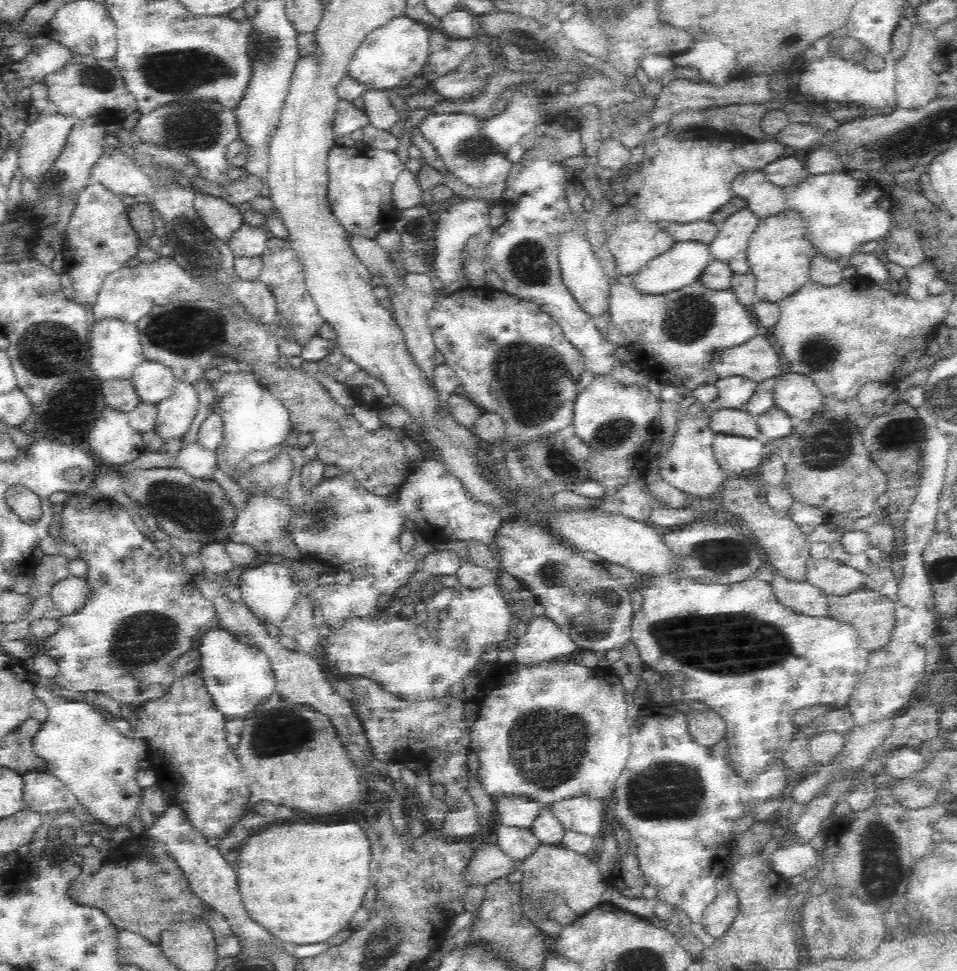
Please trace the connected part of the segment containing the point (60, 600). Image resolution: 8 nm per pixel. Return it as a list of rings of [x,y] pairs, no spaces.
[[[69,574],[64,580],[56,582],[49,596],[55,609],[63,615],[70,615],[86,606],[91,594],[92,587],[85,577]]]

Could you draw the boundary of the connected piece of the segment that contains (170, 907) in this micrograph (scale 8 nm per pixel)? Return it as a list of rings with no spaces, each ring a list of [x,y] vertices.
[[[147,834],[142,836],[142,842],[138,850],[134,848],[134,856],[126,862],[120,862],[116,858],[116,852],[108,856],[102,864],[102,868],[90,876],[80,874],[70,885],[69,895],[84,906],[94,906],[104,910],[104,914],[110,916],[112,924],[117,930],[129,930],[146,938],[151,944],[159,945],[163,930],[173,922],[178,921],[207,921],[206,915],[211,908],[206,906],[191,890],[188,879],[184,876],[182,869],[176,864],[175,858],[169,853],[166,845],[157,838],[151,838]]]

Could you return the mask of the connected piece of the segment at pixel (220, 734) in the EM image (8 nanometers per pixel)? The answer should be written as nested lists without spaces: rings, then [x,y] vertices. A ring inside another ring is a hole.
[[[194,672],[176,679],[163,697],[148,699],[148,702],[137,706],[129,722],[136,737],[146,738],[147,760],[154,762],[150,767],[158,778],[158,784],[166,790],[170,800],[174,800],[171,803],[181,806],[192,826],[206,838],[224,838],[230,827],[246,813],[248,778],[242,770],[240,759],[234,754],[234,746],[226,741],[226,717],[215,707],[201,675]]]

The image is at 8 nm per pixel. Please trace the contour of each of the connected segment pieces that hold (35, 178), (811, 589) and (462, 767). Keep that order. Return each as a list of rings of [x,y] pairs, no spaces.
[[[60,113],[36,115],[19,138],[18,171],[35,186],[42,182],[44,174],[53,168],[62,153],[72,131],[72,124],[66,119]]]
[[[775,573],[771,587],[780,606],[786,606],[804,616],[828,616],[826,596],[818,587],[806,581],[788,580],[778,573]]]
[[[352,677],[353,692],[356,692],[358,704],[353,702],[353,709],[363,724],[368,737],[369,749],[372,756],[385,763],[405,764],[406,760],[424,760],[426,768],[430,771],[429,781],[445,786],[445,798],[443,799],[450,810],[457,807],[457,802],[466,793],[468,786],[468,753],[471,746],[470,728],[466,726],[464,719],[464,702],[460,698],[454,698],[448,694],[444,698],[424,700],[424,702],[406,702],[404,699],[390,694],[388,691],[366,677]]]

